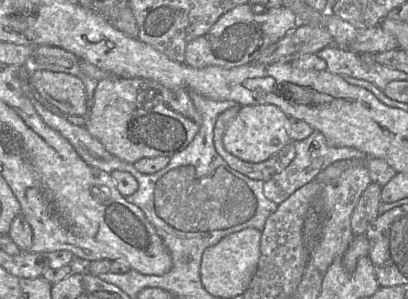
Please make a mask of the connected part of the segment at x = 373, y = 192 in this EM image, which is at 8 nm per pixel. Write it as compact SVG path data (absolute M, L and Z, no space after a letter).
M371 182L360 196L352 212L350 222L355 236L364 235L369 225L379 216L381 189L381 186Z

